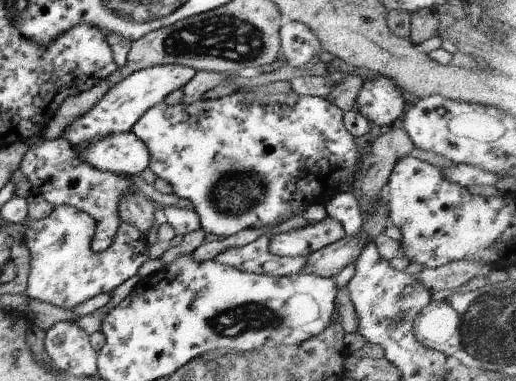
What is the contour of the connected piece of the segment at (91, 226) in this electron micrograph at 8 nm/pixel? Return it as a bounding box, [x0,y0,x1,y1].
[22,205,148,309]

